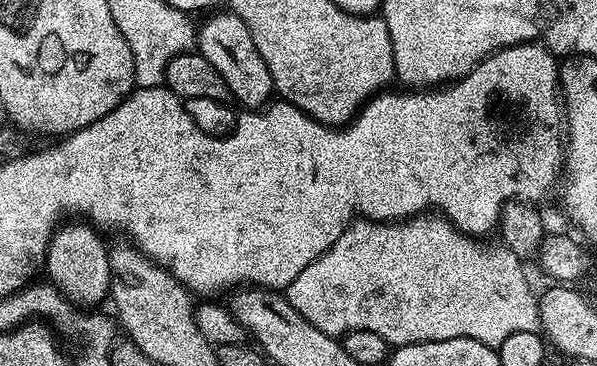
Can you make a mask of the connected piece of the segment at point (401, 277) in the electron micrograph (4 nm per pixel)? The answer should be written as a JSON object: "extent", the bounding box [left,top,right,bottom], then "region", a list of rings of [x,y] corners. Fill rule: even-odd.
{"extent":[285,213,541,348],"region":[[[424,213],[422,215],[412,215],[410,219],[402,221],[355,221],[333,241],[333,245],[313,265],[305,265],[297,277],[285,289],[285,294],[289,305],[309,321],[321,333],[342,337],[351,331],[365,329],[369,333],[377,333],[377,337],[384,339],[392,348],[410,343],[424,343],[425,341],[449,341],[449,337],[469,337],[473,341],[481,341],[481,345],[489,345],[498,348],[505,337],[512,333],[529,333],[539,331],[541,328],[541,317],[539,316],[539,301],[537,291],[531,288],[531,283],[527,280],[527,271],[524,260],[519,259],[508,247],[496,245],[496,247],[482,247],[478,238],[466,235],[464,231],[458,231],[451,224],[449,219],[443,218],[439,213]]]}

